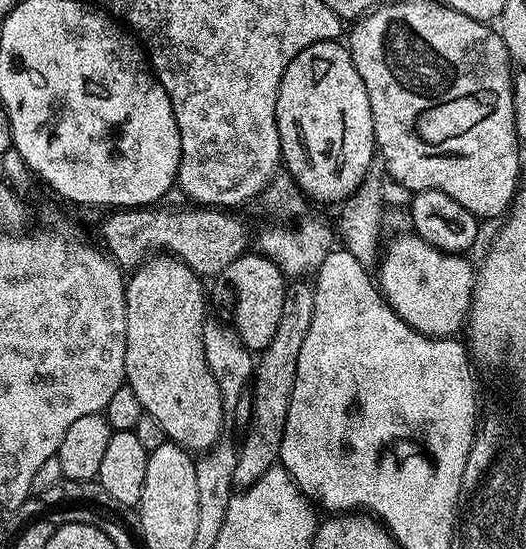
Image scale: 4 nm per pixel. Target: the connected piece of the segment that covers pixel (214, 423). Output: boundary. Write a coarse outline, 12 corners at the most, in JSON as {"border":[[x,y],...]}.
{"border":[[153,255],[125,287],[125,379],[194,455],[227,406],[202,278]]}

